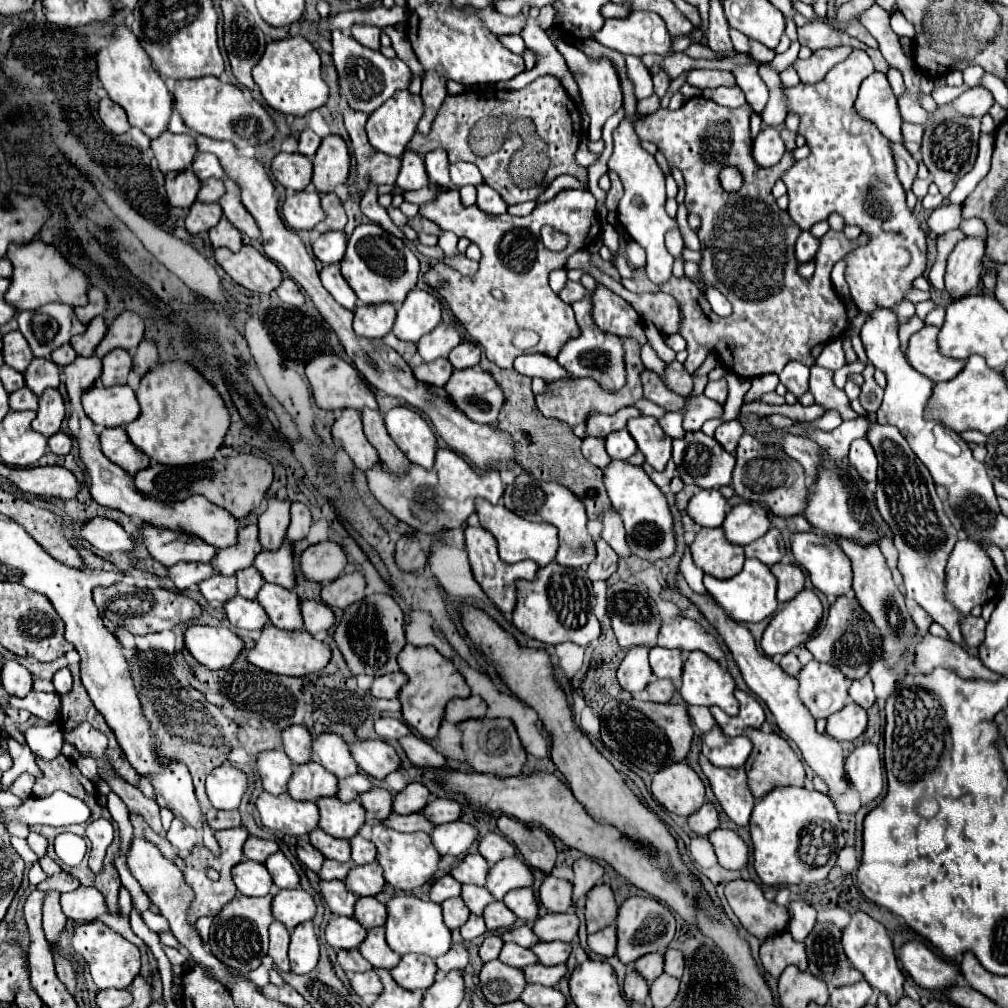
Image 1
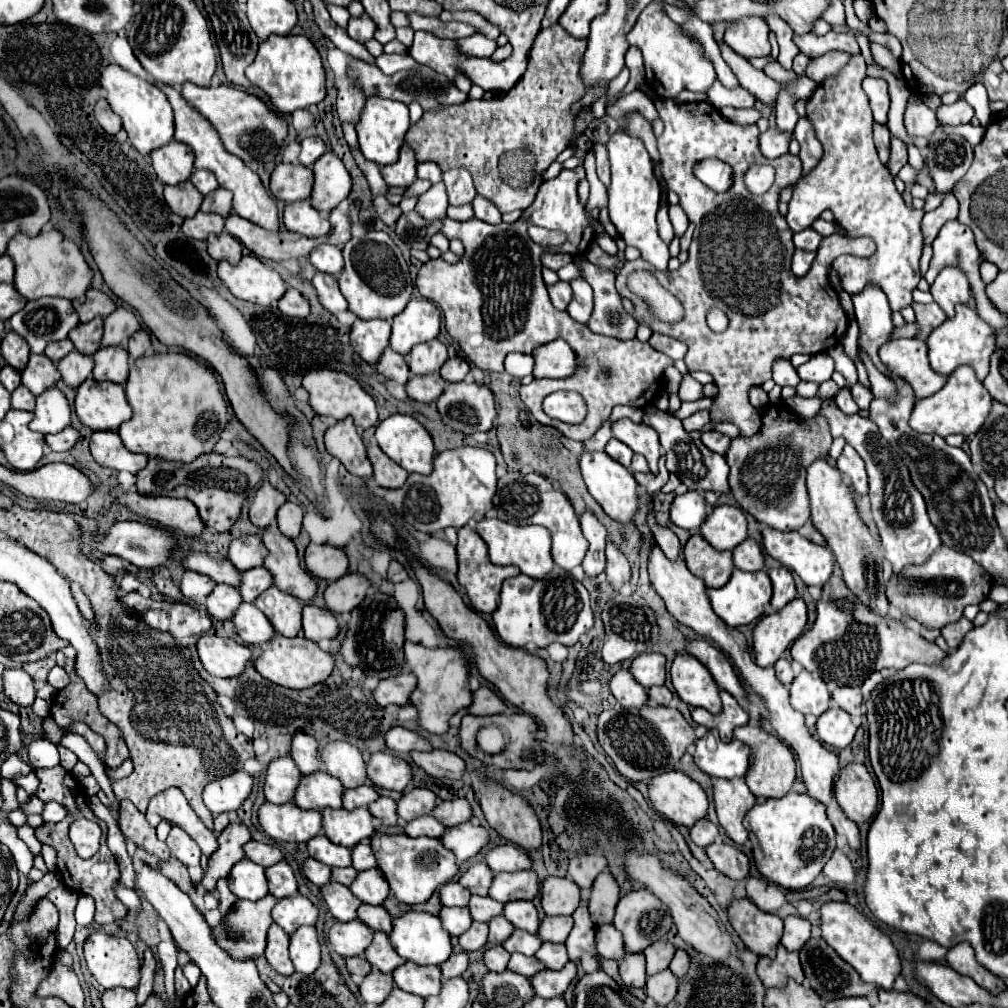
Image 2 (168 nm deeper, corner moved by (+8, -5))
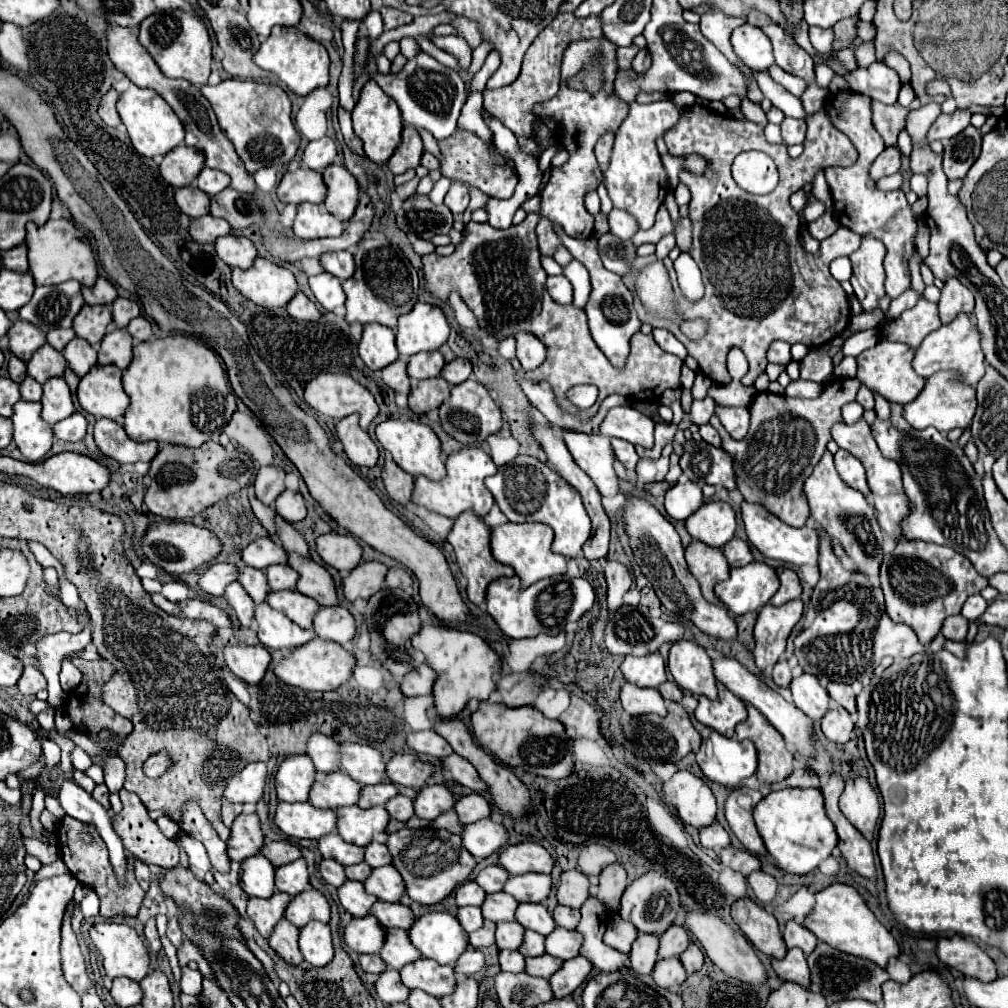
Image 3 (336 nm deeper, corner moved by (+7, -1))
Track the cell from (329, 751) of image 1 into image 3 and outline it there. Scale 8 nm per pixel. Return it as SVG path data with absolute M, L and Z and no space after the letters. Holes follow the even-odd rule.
M361 743L341 745L341 769L361 785L377 785L385 777L383 755L375 747Z

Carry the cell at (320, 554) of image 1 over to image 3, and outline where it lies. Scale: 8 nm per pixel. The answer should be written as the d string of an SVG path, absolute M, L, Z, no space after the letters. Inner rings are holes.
M327 533L317 539L317 553L337 571L351 571L361 561L361 545L353 535Z

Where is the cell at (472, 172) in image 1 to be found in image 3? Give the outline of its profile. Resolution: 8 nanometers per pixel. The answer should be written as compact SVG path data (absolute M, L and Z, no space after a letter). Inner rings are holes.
M453 181L451 189L449 189L447 197L445 197L445 205L453 211L453 215L463 215L463 211L465 211L467 205L469 205L467 195L469 195L469 193L467 193L467 185Z

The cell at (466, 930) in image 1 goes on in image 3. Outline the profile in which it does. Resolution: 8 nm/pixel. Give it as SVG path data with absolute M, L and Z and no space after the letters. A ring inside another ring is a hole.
M485 921L485 925L479 929L479 931L473 931L469 935L469 943L475 947L475 949L481 949L481 947L489 947L495 943L495 929L497 925L493 921Z

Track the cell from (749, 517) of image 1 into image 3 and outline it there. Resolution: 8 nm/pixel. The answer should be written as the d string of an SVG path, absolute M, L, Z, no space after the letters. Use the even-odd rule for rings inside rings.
M725 501L703 503L685 521L685 529L689 531L689 535L711 547L723 547L727 541L731 541L735 527L735 511Z

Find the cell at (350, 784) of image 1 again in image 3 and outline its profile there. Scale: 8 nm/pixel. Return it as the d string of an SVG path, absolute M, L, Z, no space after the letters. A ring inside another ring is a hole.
M379 783L373 787L365 787L363 795L359 799L359 807L373 807L373 805L385 805L385 801L397 797L399 791L393 783Z

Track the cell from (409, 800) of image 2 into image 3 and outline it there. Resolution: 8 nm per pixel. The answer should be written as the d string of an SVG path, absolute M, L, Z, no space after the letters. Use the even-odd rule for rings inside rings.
M427 785L415 799L415 815L427 821L437 819L441 813L455 807L455 795L445 785Z

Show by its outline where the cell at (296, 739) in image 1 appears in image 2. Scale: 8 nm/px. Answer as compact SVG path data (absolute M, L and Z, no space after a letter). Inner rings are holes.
M296 733L292 739L292 749L290 749L290 757L294 759L296 767L300 769L300 773L314 773L322 769L322 761L318 755L318 741L306 733Z

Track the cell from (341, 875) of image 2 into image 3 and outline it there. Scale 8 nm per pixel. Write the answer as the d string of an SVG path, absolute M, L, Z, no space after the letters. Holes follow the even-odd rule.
M357 863L357 865L351 865L351 867L345 867L347 871L347 877L349 879L355 879L355 881L365 881L371 873L371 867L367 863Z

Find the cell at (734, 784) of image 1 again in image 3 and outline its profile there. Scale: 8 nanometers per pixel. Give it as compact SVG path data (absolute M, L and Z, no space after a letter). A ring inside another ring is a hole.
M741 785L731 791L725 803L725 817L731 825L731 831L743 843L743 847L755 855L767 855L763 839L757 833L757 827L753 821L753 809L761 799L763 795L759 791Z

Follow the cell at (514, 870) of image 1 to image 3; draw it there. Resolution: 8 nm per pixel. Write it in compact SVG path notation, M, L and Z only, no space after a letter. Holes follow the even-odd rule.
M541 873L517 875L507 881L507 887L503 887L503 891L513 895L517 901L543 903L551 893L551 877Z

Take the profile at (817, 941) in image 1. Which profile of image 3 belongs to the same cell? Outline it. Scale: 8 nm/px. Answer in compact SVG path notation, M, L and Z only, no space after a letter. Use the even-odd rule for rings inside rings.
M821 941L817 943L815 951L807 957L807 963L811 969L813 989L821 991L827 1003L835 1003L841 999L865 999L865 1001L881 1003L881 985L889 979L889 973L879 965L855 955L841 953Z

